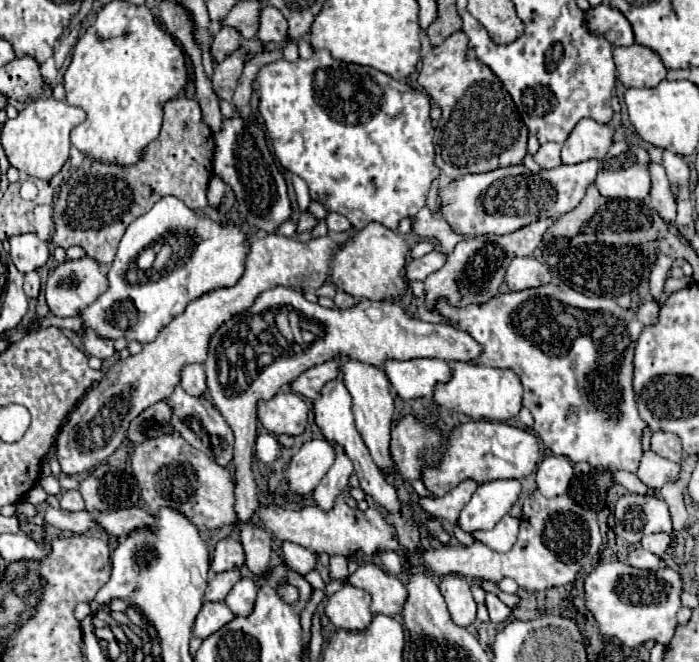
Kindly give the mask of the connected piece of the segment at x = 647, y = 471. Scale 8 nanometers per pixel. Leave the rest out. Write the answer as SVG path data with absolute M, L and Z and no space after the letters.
M648 450L642 454L642 460L640 460L640 466L636 470L636 476L648 484L650 488L654 490L660 490L666 482L672 482L678 478L678 472L680 472L680 464L676 462L670 462L662 456L658 456L656 452Z

